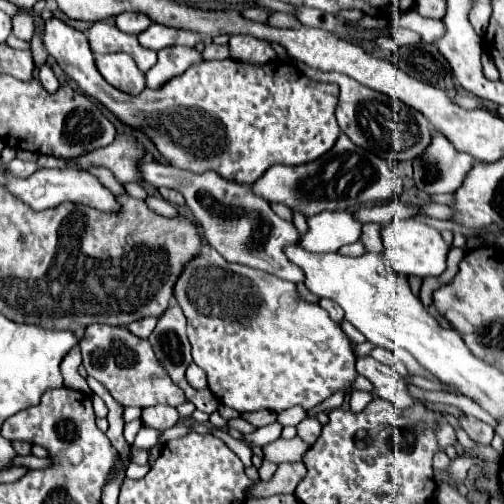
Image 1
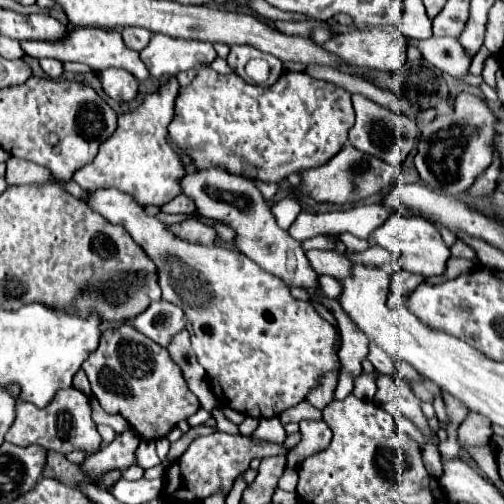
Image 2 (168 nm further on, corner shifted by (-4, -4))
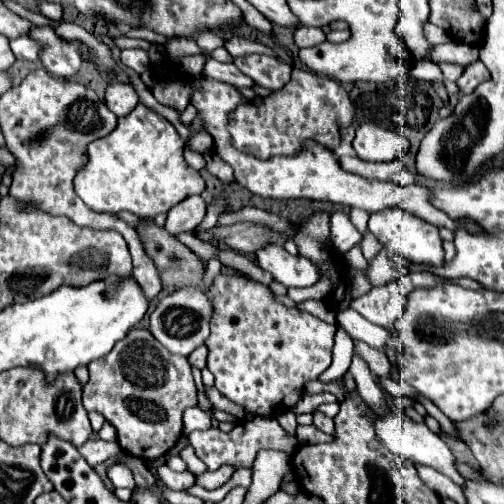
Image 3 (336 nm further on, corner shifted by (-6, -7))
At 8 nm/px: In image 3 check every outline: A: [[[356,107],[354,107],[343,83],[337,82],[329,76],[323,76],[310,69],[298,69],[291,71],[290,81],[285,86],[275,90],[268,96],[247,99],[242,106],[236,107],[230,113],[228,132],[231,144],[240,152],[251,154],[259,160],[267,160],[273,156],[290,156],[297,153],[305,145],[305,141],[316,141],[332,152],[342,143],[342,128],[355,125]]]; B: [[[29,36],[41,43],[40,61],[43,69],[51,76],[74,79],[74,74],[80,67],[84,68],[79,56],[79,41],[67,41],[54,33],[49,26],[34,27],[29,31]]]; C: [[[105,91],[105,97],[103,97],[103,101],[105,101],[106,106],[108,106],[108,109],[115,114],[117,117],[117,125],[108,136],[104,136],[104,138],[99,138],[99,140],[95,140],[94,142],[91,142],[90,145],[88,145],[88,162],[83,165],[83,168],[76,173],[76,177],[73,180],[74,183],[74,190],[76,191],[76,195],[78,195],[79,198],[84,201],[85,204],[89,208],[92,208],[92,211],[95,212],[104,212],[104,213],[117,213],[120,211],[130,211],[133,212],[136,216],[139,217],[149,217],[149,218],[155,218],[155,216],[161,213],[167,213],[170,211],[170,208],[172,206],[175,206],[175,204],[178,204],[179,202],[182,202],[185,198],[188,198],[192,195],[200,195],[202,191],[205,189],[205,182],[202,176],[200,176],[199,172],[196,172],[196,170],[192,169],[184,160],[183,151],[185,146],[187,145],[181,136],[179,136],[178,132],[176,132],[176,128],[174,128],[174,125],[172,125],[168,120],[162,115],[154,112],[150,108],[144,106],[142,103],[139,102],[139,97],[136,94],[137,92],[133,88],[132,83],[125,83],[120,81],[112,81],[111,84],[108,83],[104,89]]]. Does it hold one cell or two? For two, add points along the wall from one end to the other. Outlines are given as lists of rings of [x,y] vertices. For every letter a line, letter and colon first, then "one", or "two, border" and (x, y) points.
A: one
B: one
C: two, border (139, 102), (126, 115), (117, 117)

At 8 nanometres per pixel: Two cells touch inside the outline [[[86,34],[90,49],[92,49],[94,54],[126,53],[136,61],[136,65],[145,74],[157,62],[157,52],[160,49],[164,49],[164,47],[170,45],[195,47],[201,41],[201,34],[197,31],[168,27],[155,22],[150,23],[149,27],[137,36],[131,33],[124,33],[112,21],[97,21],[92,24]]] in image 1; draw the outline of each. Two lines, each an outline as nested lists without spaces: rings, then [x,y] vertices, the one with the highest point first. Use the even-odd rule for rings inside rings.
[[[112,21],[94,22],[86,34],[94,54],[126,53],[145,74],[157,62],[156,51],[142,46],[137,35],[124,33]]]
[[[153,22],[138,35],[138,39],[142,46],[158,52],[170,45],[195,47],[201,41],[201,34]]]

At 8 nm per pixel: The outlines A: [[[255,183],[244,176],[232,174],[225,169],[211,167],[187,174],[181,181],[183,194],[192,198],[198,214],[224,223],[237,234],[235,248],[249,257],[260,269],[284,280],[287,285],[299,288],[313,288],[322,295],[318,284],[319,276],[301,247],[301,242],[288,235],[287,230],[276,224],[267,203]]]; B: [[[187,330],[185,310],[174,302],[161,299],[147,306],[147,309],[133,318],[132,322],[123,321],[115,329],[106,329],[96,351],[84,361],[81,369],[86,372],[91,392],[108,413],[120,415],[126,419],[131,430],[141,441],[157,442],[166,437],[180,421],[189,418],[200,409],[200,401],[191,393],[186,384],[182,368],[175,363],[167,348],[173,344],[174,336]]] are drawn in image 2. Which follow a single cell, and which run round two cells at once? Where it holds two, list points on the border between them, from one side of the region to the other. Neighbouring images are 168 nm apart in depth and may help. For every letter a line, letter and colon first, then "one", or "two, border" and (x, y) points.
A: one
B: two, border (130, 322), (140, 332), (166, 348)

